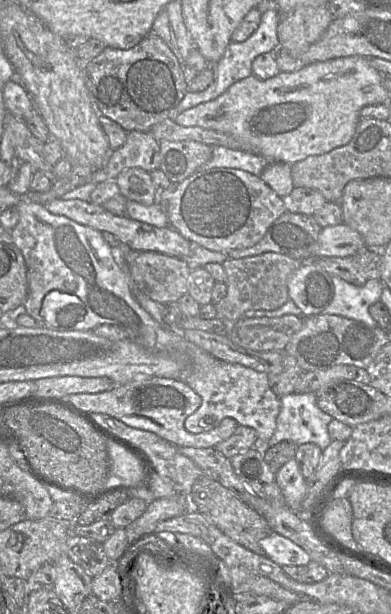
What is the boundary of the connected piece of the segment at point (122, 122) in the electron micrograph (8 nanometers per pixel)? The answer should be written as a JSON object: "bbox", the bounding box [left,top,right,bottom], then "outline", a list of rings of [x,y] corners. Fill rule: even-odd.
{"bbox":[83,31,188,132],"outline":[[[152,31],[134,47],[122,50],[106,47],[98,56],[83,64],[84,79],[94,109],[118,123],[126,132],[150,131],[155,125],[169,119],[188,92],[188,73],[169,46]]]}

